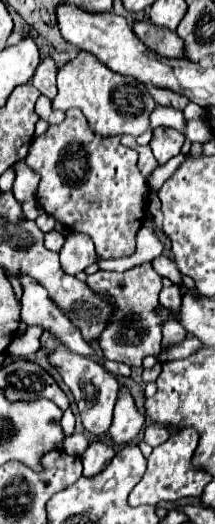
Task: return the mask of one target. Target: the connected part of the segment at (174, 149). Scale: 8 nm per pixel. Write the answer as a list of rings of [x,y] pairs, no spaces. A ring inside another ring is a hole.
[[[160,126],[160,128],[154,128],[154,132],[152,132],[150,148],[152,148],[158,164],[166,164],[172,156],[180,154],[182,144],[184,144],[184,136],[176,130]]]

